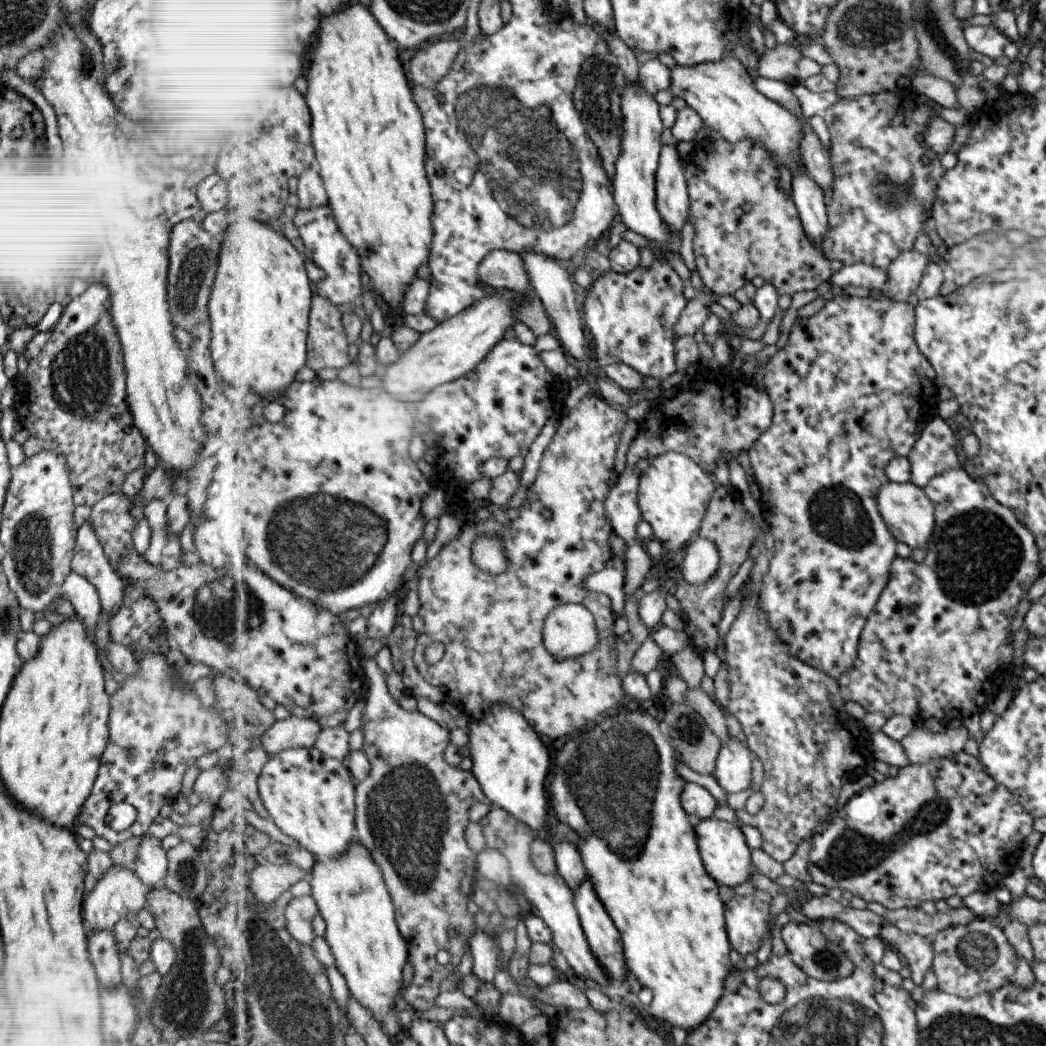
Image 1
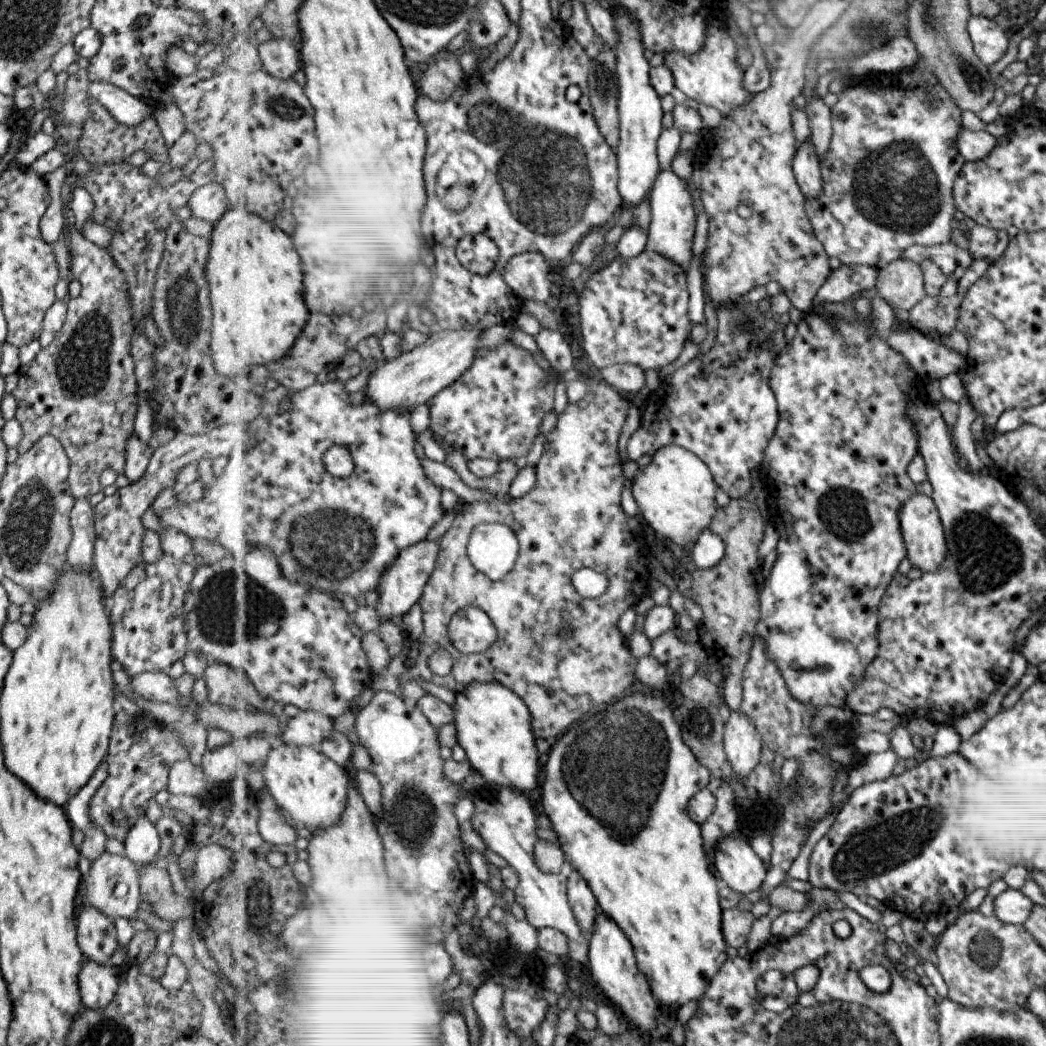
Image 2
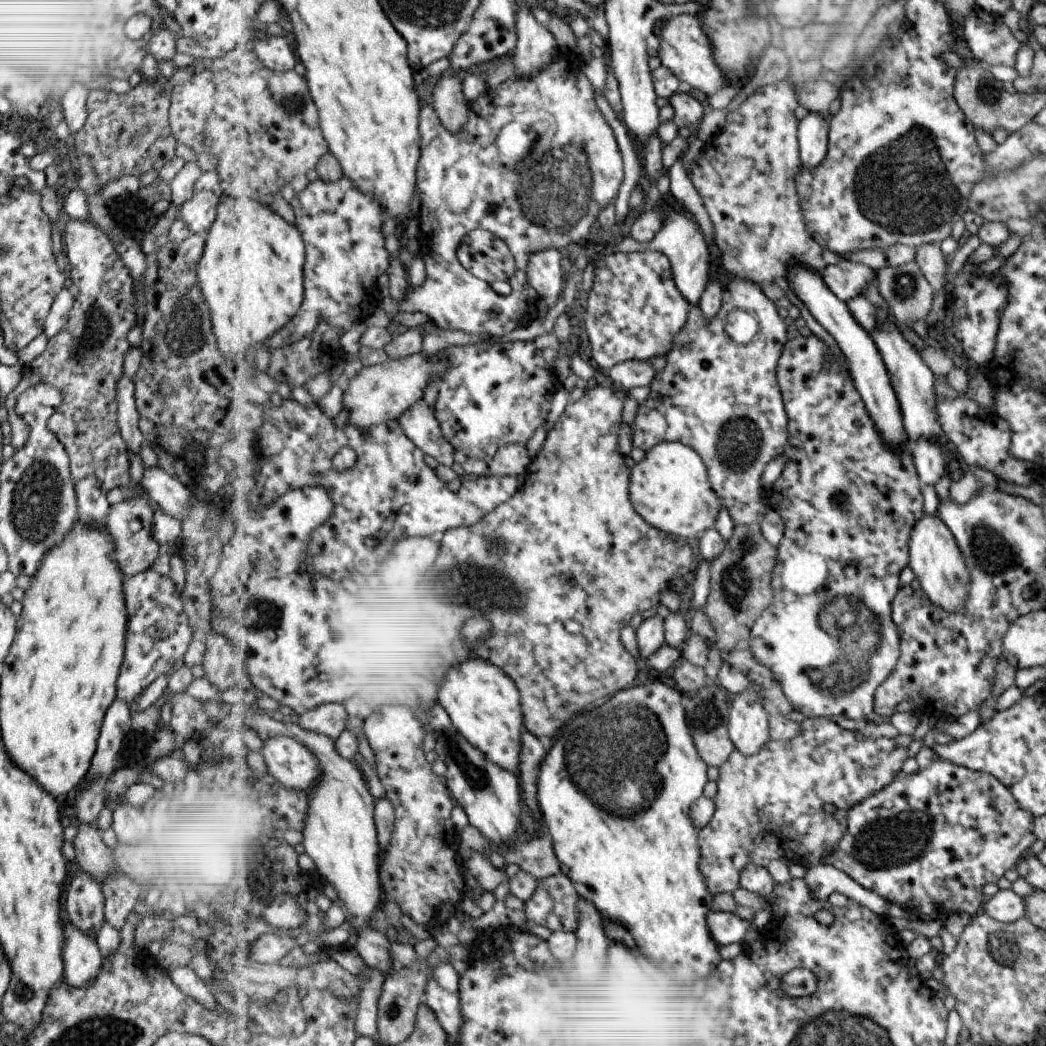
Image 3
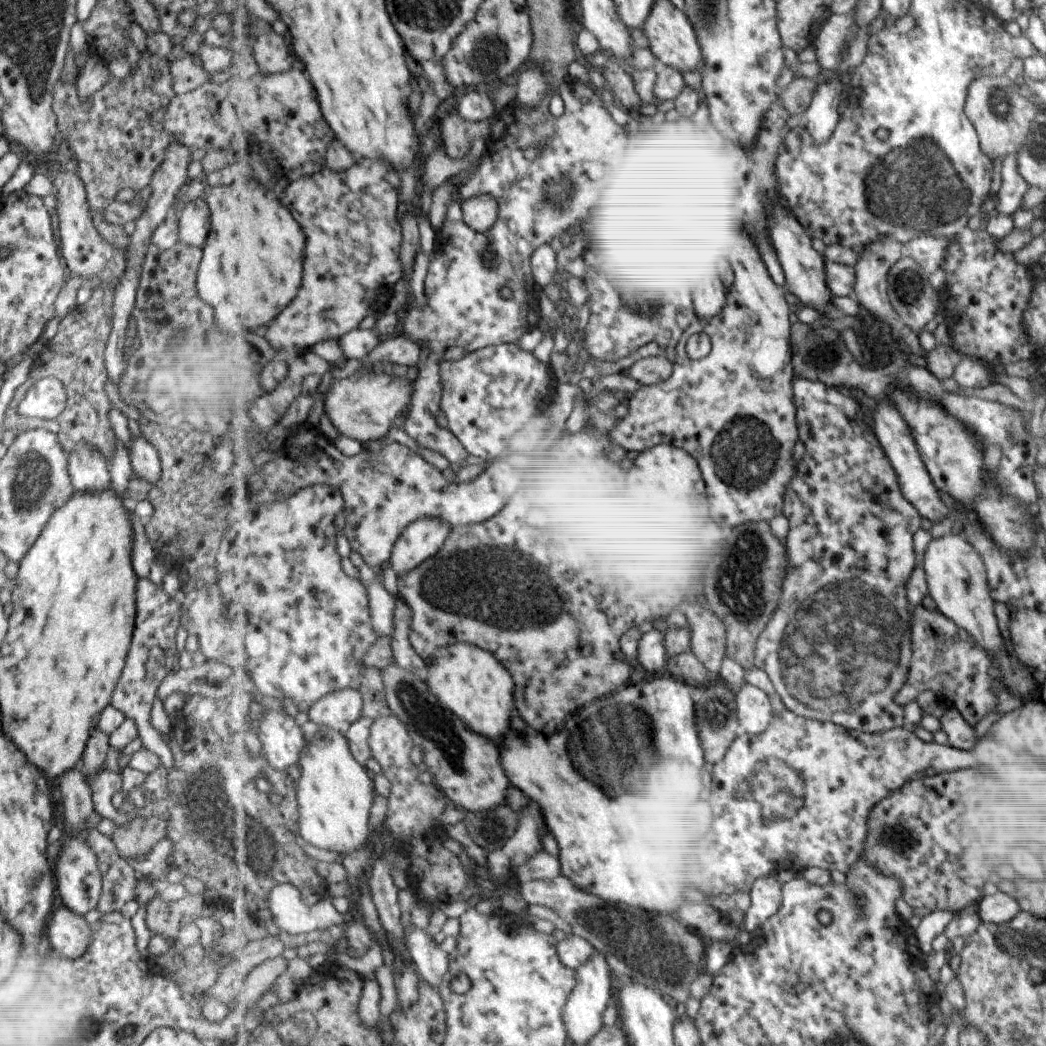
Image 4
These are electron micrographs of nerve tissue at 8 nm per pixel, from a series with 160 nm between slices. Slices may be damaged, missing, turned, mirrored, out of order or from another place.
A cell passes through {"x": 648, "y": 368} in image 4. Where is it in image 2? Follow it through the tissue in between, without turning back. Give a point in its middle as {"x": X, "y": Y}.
{"x": 628, "y": 379}

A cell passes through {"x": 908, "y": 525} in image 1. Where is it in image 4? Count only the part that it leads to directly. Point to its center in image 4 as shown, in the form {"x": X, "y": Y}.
{"x": 957, "y": 581}

